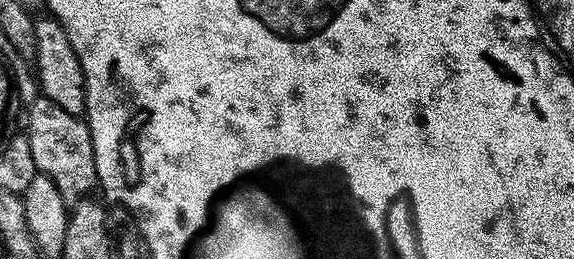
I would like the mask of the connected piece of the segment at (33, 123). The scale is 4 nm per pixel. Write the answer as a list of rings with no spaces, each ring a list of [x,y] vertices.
[[[42,97],[34,99],[26,110],[25,137],[29,141],[29,149],[33,152],[36,172],[49,177],[53,185],[57,185],[57,193],[61,193],[68,205],[74,205],[80,199],[90,196],[94,192],[91,190],[96,190],[97,180],[93,137],[87,127],[86,118],[65,113],[61,105],[53,105],[53,101]]]

